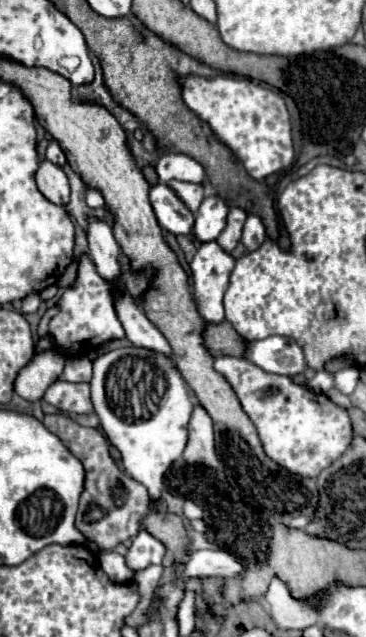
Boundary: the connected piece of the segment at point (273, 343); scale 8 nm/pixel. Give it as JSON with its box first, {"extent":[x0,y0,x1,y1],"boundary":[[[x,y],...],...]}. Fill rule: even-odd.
{"extent":[245,336,307,376],"boundary":[[[287,336],[251,340],[245,358],[271,374],[295,376],[307,370],[303,348],[293,338]]]}

